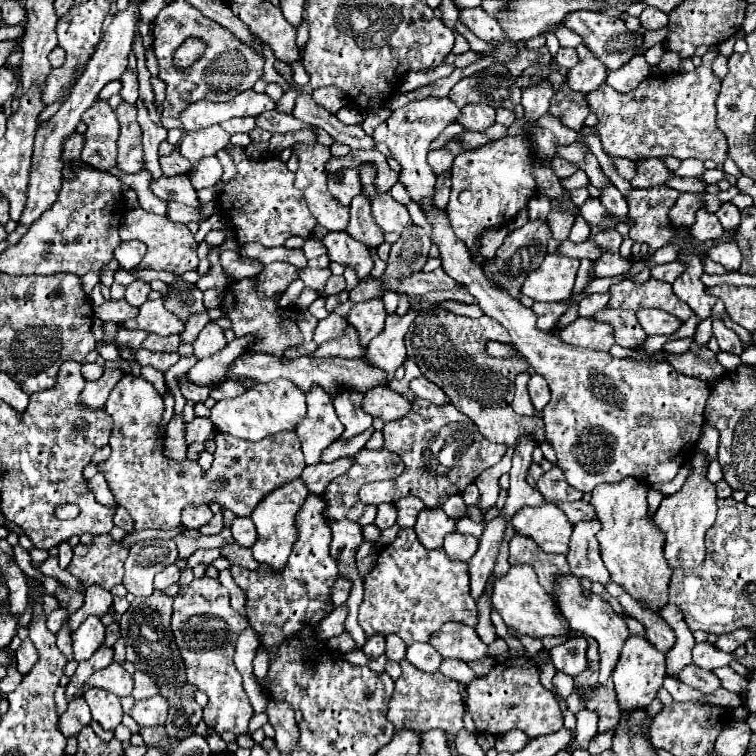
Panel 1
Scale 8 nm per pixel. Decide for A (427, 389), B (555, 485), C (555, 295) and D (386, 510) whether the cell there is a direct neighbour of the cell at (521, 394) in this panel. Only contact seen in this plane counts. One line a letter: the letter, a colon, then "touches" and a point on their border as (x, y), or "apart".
A: apart
B: apart
C: apart
D: apart

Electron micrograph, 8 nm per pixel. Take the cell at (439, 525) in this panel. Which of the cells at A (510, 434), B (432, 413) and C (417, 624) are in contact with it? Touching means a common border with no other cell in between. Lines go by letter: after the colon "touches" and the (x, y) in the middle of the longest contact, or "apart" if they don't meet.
A: apart
B: touches (433, 507)
C: touches (421, 543)

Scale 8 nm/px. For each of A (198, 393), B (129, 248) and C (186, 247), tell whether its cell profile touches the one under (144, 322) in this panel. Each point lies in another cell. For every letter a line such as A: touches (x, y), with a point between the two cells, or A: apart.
A: apart
B: apart
C: apart

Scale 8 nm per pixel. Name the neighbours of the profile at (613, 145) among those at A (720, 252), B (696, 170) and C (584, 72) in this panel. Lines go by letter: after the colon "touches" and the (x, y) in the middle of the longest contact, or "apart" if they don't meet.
A: apart
B: touches (693, 158)
C: touches (596, 88)

